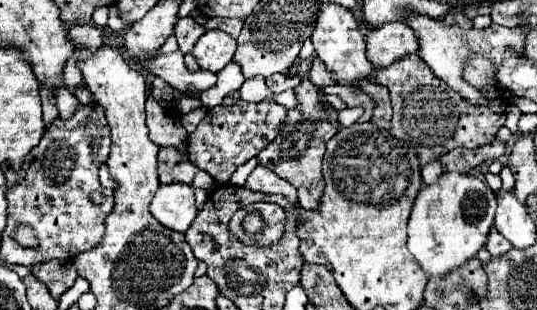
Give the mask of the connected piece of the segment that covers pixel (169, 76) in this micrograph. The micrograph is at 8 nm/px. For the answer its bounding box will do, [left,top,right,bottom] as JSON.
[145,52,217,92]

